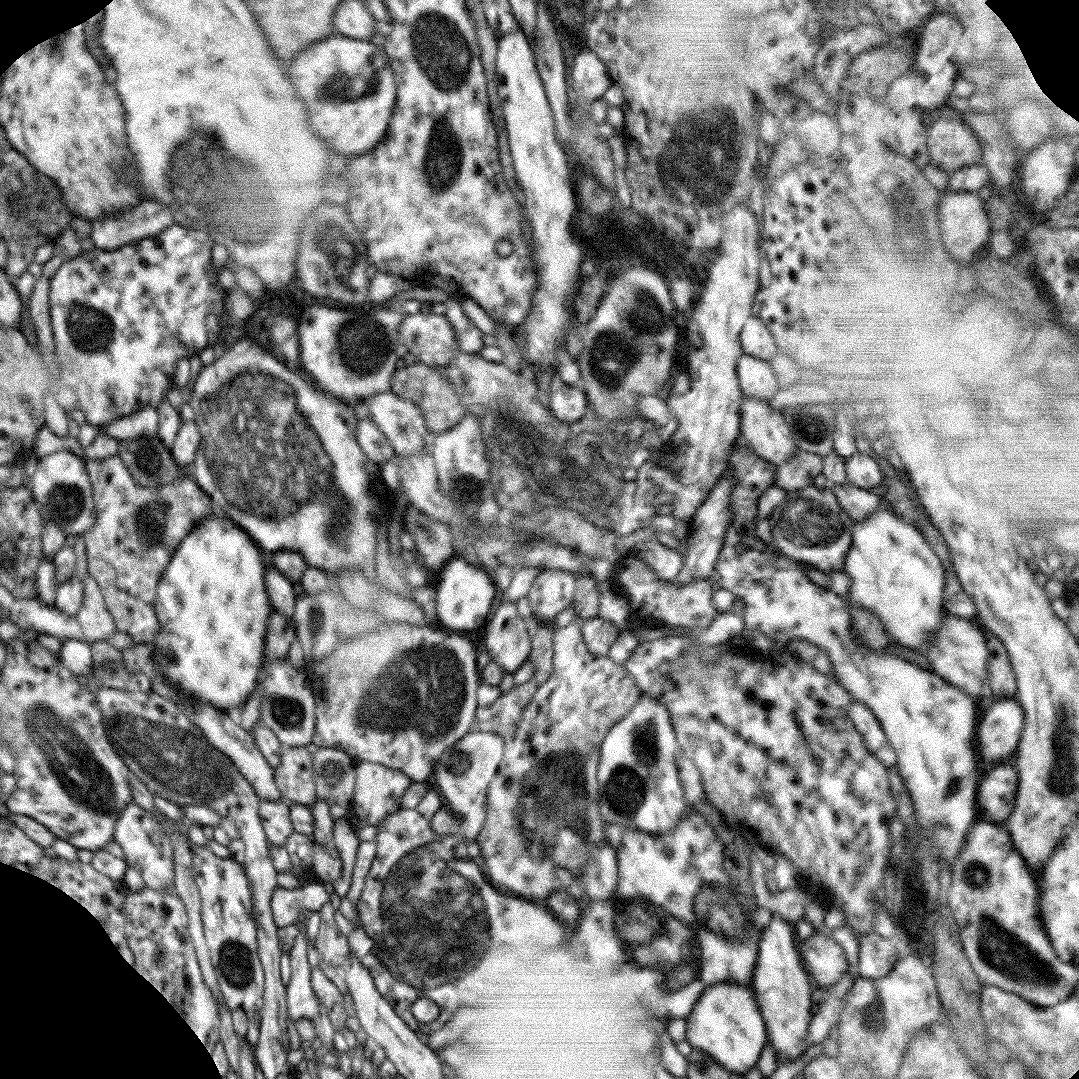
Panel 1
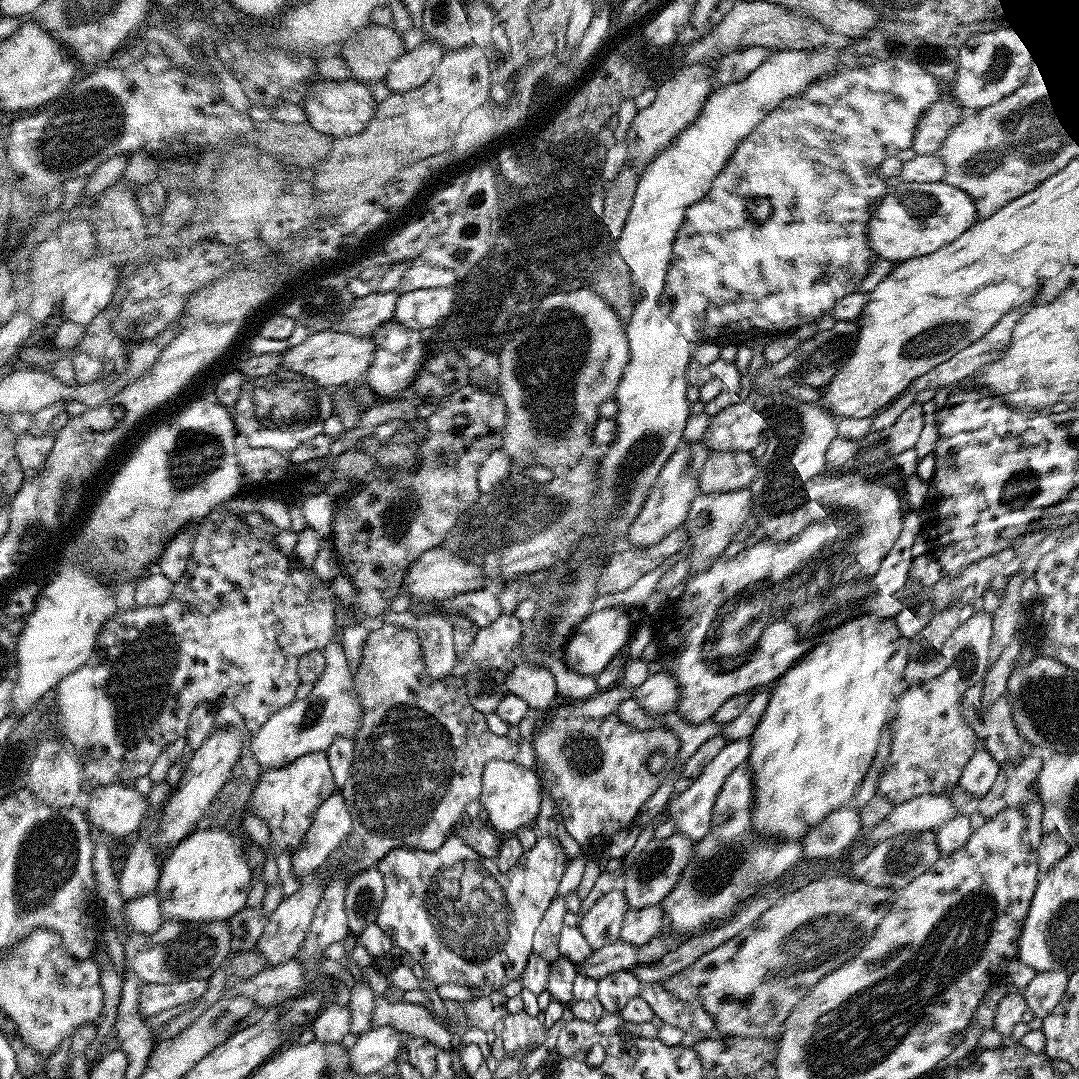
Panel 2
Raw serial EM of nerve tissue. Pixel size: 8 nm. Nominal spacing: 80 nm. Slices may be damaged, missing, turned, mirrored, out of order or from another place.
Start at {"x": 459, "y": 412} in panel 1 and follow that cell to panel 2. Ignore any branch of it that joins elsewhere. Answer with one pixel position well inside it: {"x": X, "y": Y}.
{"x": 723, "y": 471}

